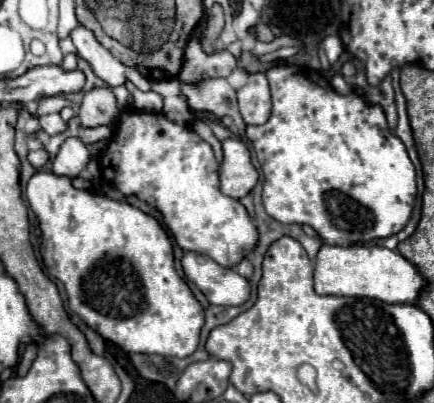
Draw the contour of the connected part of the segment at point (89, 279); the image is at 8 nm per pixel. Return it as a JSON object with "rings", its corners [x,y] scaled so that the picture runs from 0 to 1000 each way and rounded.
{"rings":[[[104,422],[81,427],[67,447],[62,496],[90,541],[94,635],[108,675],[145,700],[159,764],[182,779],[196,804],[288,873],[426,888],[454,868],[472,774],[431,700],[403,675],[394,591],[353,536],[293,501],[270,501],[210,471],[177,471],[154,437]]]}

